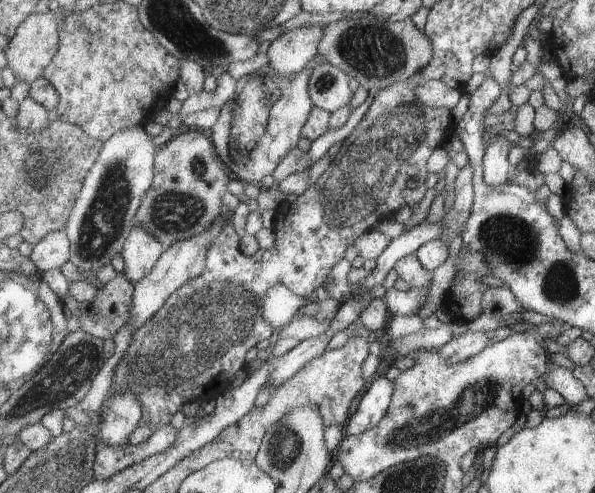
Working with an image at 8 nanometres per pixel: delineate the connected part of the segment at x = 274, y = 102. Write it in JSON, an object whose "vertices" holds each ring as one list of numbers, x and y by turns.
{"vertices":[[320,55,313,58,294,79,279,74,271,65,238,79,240,86,233,107,227,149,217,149,217,155,228,165,230,173,243,184,266,184,285,156,299,145,302,129,311,115,314,103,309,84,314,67,325,63]]}

